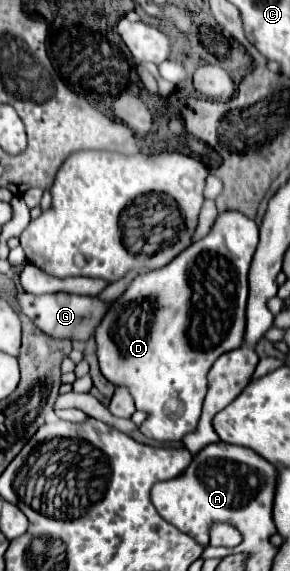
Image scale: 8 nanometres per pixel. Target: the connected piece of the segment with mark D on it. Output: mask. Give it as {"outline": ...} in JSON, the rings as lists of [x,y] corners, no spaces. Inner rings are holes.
{"outline":[[[240,212],[218,214],[212,230],[202,240],[188,246],[168,266],[136,276],[126,292],[116,298],[96,326],[96,354],[100,370],[114,386],[130,390],[136,410],[144,410],[148,418],[140,432],[160,442],[176,442],[196,430],[202,404],[208,392],[208,370],[218,356],[244,344],[248,270],[258,246],[258,226]]]}

